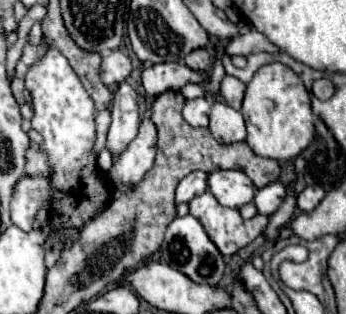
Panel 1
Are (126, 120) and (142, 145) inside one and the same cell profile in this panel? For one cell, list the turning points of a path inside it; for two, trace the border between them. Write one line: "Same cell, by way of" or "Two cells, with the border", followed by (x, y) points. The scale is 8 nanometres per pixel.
Two cells, with the border (114, 157), (117, 157), (120, 151), (123, 151), (124, 147), (127, 147), (131, 140), (135, 139), (135, 136), (138, 134), (141, 116)

